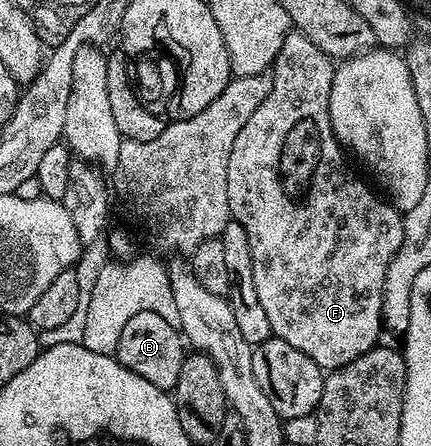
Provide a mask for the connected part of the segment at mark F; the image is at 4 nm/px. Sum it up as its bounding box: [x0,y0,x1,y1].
[227,30,405,370]

